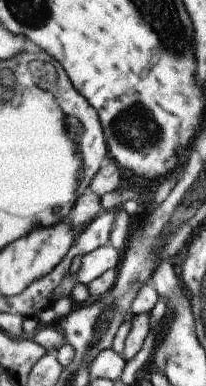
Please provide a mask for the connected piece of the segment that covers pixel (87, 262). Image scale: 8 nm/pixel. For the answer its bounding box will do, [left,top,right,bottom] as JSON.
[54,245,120,301]

